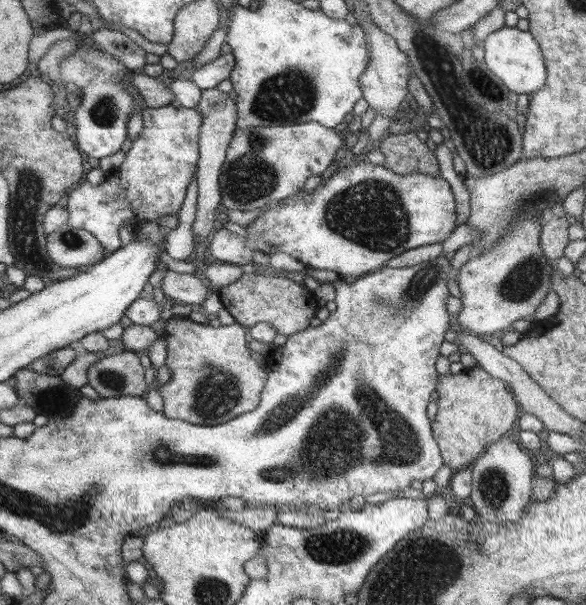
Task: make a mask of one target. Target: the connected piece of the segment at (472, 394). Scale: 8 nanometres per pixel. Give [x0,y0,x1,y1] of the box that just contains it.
[431,365,517,472]

